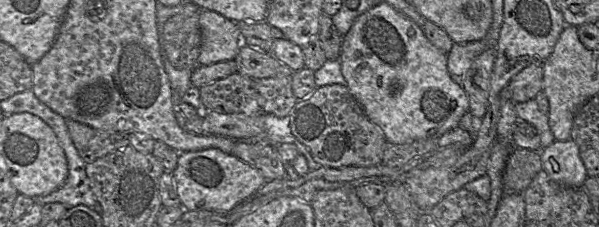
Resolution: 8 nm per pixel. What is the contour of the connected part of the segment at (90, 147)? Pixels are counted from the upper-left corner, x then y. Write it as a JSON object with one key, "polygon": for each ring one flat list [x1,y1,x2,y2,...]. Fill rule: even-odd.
{"polygon":[[72,119,65,121,74,146,86,164,130,145,130,134,97,130]]}

